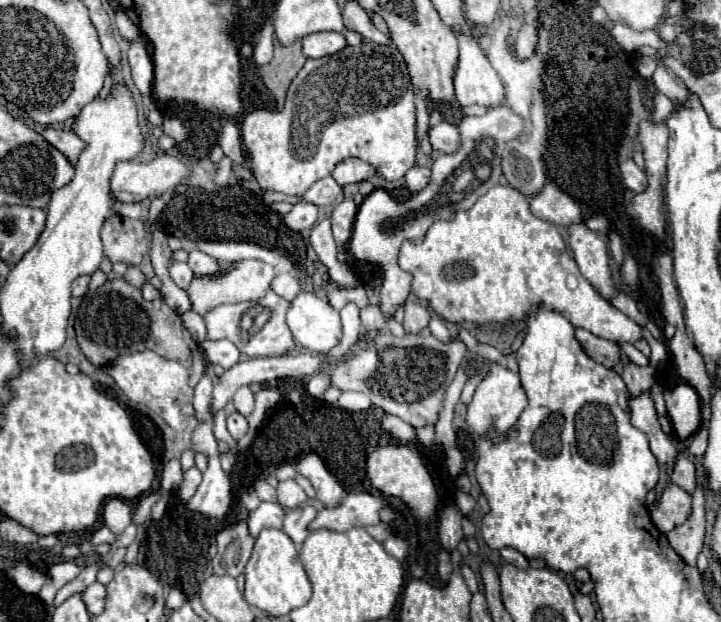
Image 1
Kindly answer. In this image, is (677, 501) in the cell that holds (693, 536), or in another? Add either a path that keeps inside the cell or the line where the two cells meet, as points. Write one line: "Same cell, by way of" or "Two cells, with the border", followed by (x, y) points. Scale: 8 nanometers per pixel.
Two cells, with the border (666, 535), (676, 526), (687, 522), (688, 518), (692, 515), (692, 495)

